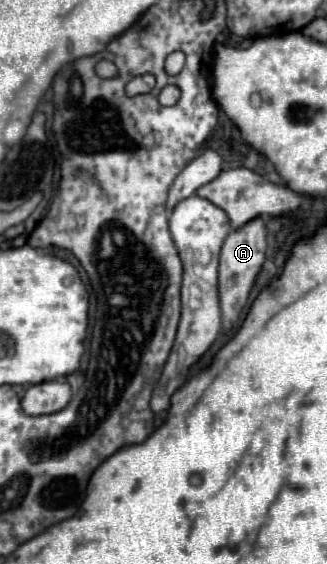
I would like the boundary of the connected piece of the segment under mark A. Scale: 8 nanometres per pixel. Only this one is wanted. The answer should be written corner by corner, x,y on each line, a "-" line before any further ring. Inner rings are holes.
261,218
251,220
243,228
235,230
223,242
221,258
219,258
219,306
221,306
221,318
223,318
223,334
229,334
235,328
235,324
239,322
239,314
247,306
255,280
267,260
265,250
267,250
265,226
263,226

